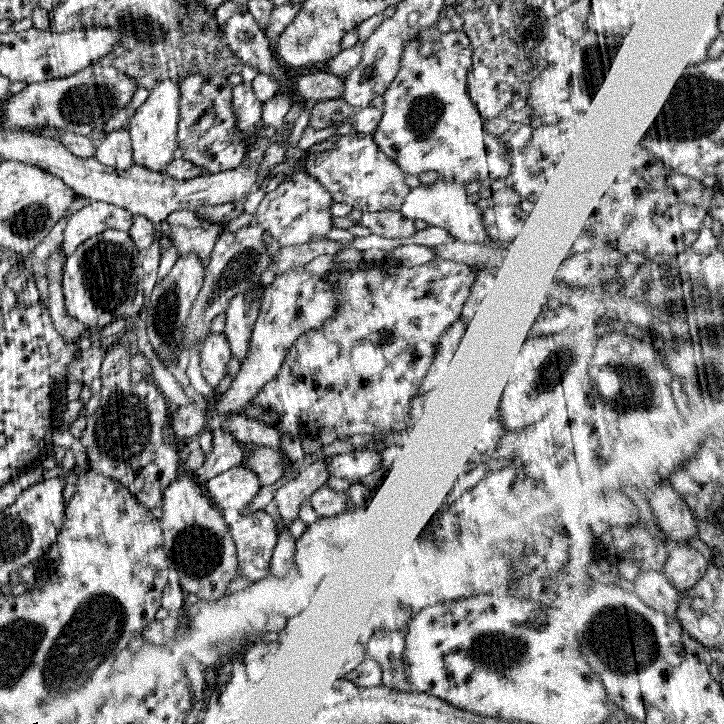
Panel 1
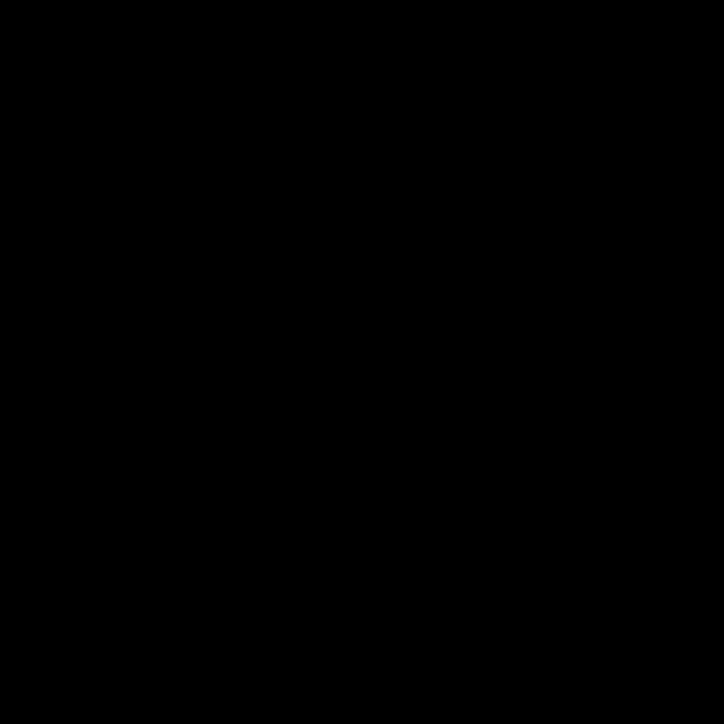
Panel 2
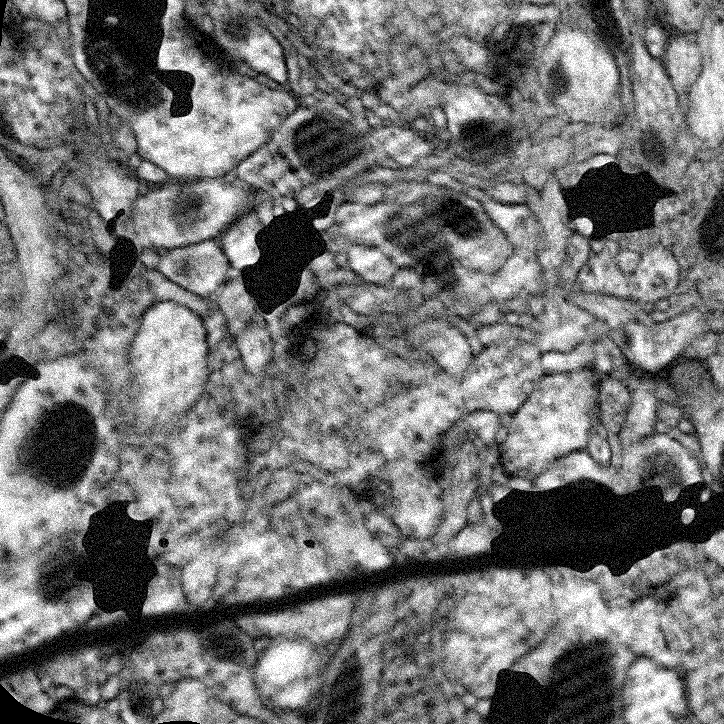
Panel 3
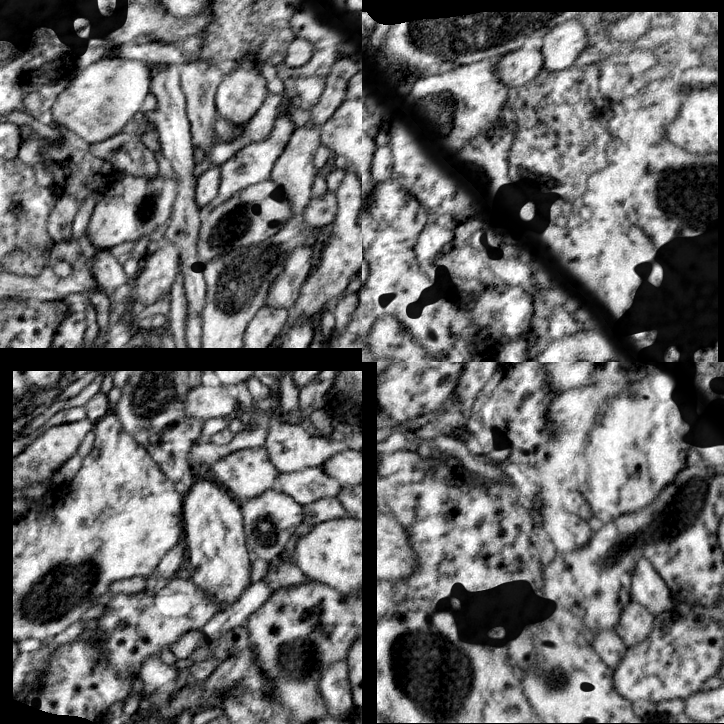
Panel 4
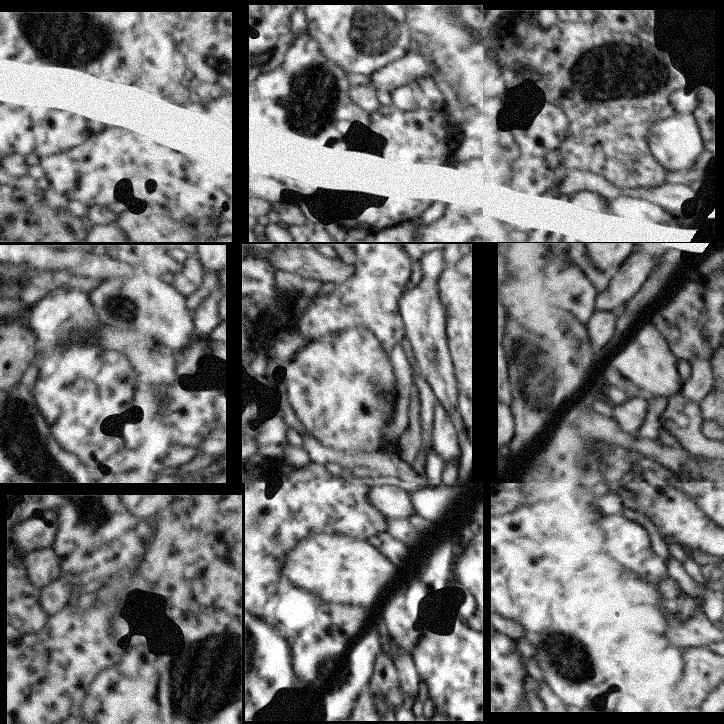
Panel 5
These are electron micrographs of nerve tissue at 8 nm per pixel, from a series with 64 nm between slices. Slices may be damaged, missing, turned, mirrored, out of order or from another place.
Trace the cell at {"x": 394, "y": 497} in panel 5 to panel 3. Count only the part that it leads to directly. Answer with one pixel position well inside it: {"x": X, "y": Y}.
{"x": 253, "y": 341}

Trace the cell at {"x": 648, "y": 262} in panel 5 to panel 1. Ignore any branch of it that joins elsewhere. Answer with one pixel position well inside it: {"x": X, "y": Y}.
{"x": 116, "y": 152}

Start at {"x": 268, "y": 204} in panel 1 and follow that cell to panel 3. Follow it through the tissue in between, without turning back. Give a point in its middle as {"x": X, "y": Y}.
{"x": 393, "y": 460}

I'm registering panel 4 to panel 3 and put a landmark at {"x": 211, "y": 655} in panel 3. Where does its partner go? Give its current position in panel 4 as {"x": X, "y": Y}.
{"x": 700, "y": 511}

